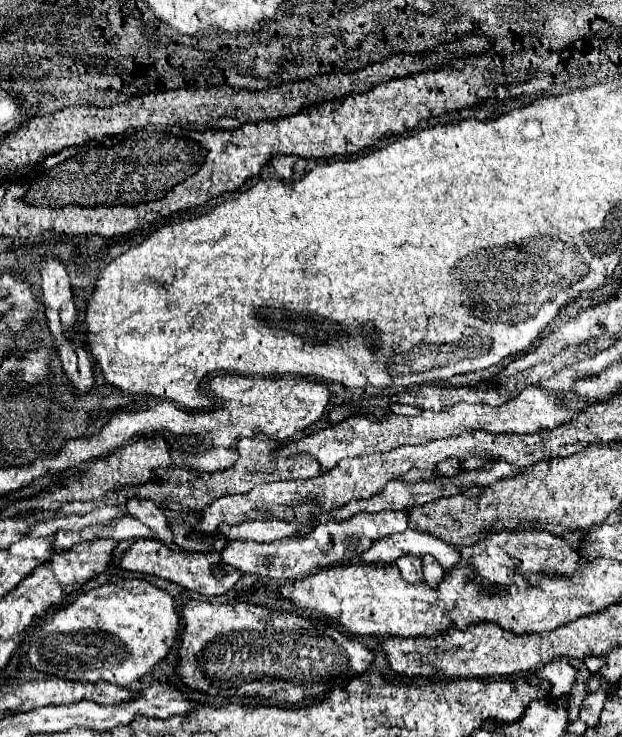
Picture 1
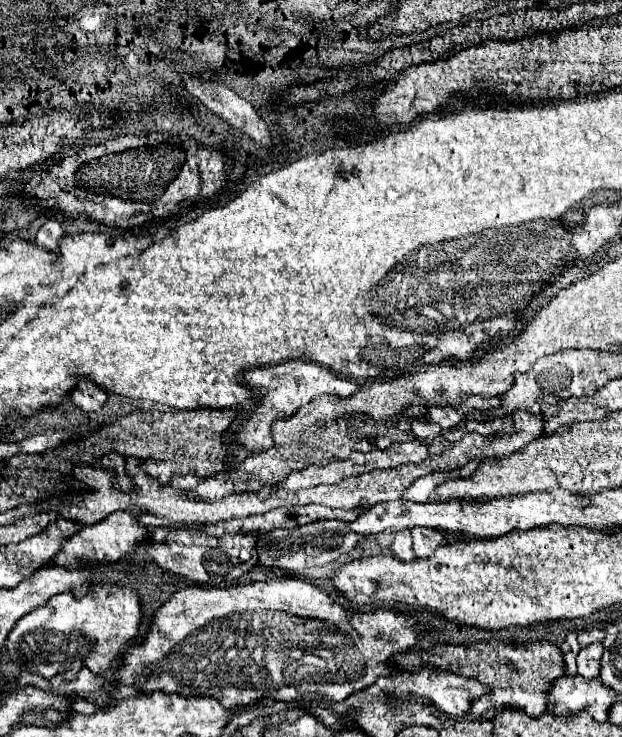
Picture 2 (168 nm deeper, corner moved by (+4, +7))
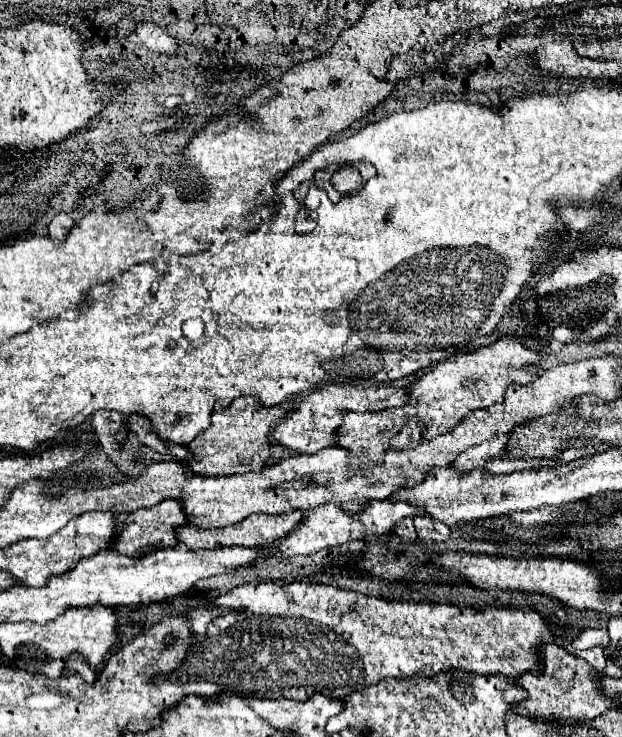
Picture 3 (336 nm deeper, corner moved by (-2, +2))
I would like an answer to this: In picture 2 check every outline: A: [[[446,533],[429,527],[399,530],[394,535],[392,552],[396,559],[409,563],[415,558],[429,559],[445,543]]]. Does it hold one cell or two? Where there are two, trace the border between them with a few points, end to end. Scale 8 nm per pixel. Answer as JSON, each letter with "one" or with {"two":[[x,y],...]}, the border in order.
{"A":{"two":[[410,530],[412,548],[416,557]]}}

